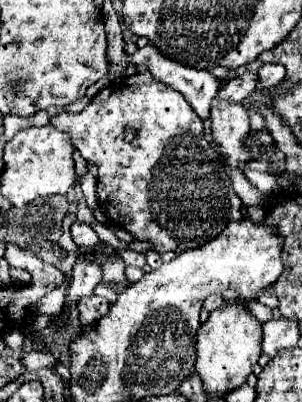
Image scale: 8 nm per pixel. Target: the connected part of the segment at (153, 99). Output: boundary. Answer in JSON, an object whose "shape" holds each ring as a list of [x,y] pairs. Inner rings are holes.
{"shape":[[[148,71],[114,79],[84,107],[84,111],[58,113],[50,123],[72,137],[72,143],[86,161],[96,163],[98,207],[108,221],[126,229],[134,239],[150,241],[158,253],[182,253],[200,247],[212,241],[212,237],[216,237],[230,221],[240,221],[244,217],[244,205],[236,193],[232,193],[224,165],[220,165],[220,155],[208,141],[204,141],[202,119],[196,117],[182,93],[164,85]],[[126,127],[136,131],[136,137],[130,143],[124,141]]]}

